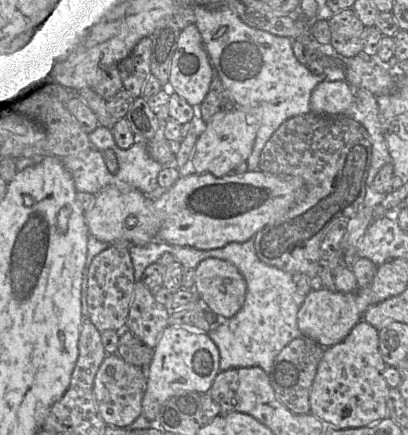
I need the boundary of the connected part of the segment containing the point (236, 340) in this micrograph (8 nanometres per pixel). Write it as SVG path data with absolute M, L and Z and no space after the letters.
M253 238L245 242L231 242L211 250L171 245L160 240L145 245L129 245L130 258L134 268L135 282L143 280L144 270L157 263L164 253L172 254L183 267L193 268L206 258L218 258L233 264L243 276L246 293L243 305L231 318L207 332L219 350L219 369L224 371L235 367L259 366L269 374L275 357L293 339L300 336L297 313L304 301L292 275L261 262L255 254Z

